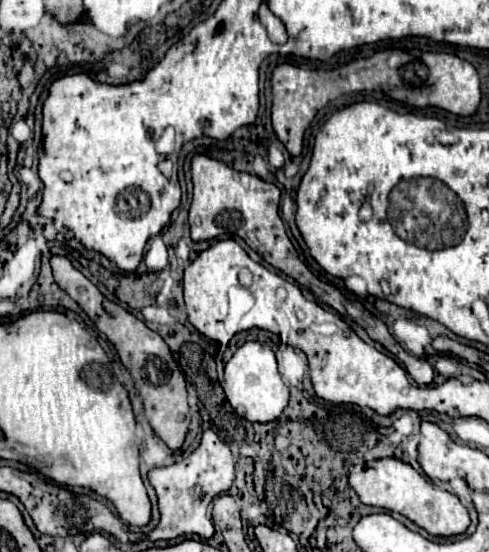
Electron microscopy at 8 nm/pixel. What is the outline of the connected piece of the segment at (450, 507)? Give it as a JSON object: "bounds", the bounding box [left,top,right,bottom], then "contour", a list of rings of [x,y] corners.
{"bounds":[350,458,470,536],"contour":[[[396,458],[368,462],[362,472],[350,474],[350,486],[364,504],[398,512],[416,526],[424,528],[430,536],[458,536],[470,526],[468,512],[460,504],[458,496],[434,486],[432,482],[424,482],[424,478],[410,464],[404,464]]]}

